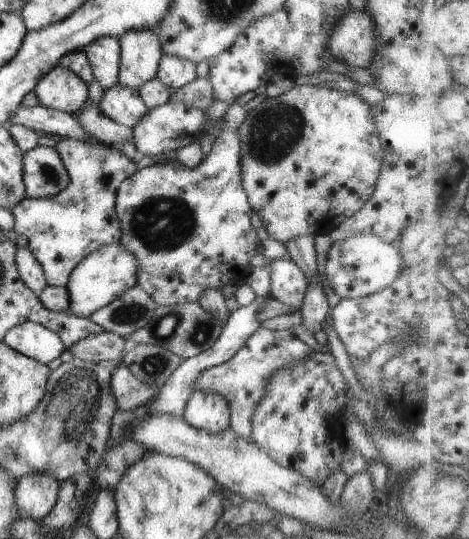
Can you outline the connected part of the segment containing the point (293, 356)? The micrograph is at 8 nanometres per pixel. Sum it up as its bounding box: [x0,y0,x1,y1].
[190,327,310,440]

